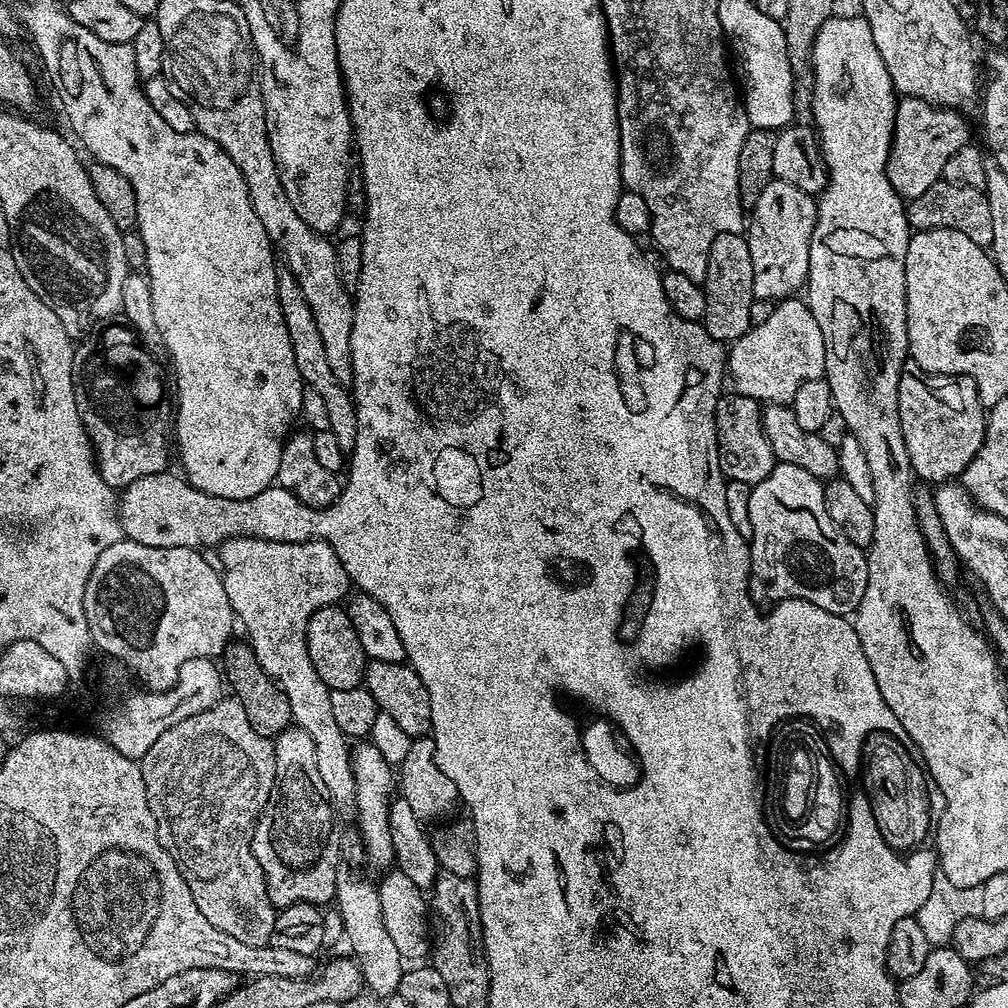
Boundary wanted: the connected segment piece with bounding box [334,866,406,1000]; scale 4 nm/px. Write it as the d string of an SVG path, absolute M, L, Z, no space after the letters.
M342 866L336 879L334 897L336 911L343 919L344 936L348 940L354 958L363 974L367 991L380 1000L388 999L399 991L401 976L406 971L404 959L396 950L381 916L378 887L374 882L362 878L358 873Z

